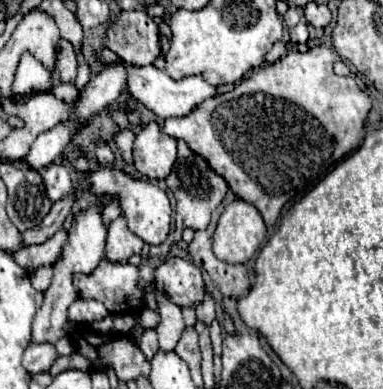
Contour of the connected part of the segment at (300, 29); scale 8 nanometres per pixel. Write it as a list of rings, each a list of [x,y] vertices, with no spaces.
[[[299,22],[295,27],[289,30],[290,38],[296,44],[306,44],[309,39],[307,23]]]

